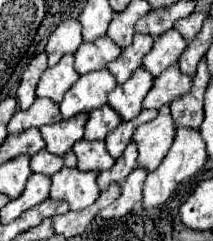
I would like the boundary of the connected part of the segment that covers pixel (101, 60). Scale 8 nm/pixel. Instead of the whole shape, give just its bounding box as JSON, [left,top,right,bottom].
[75,35,121,75]

